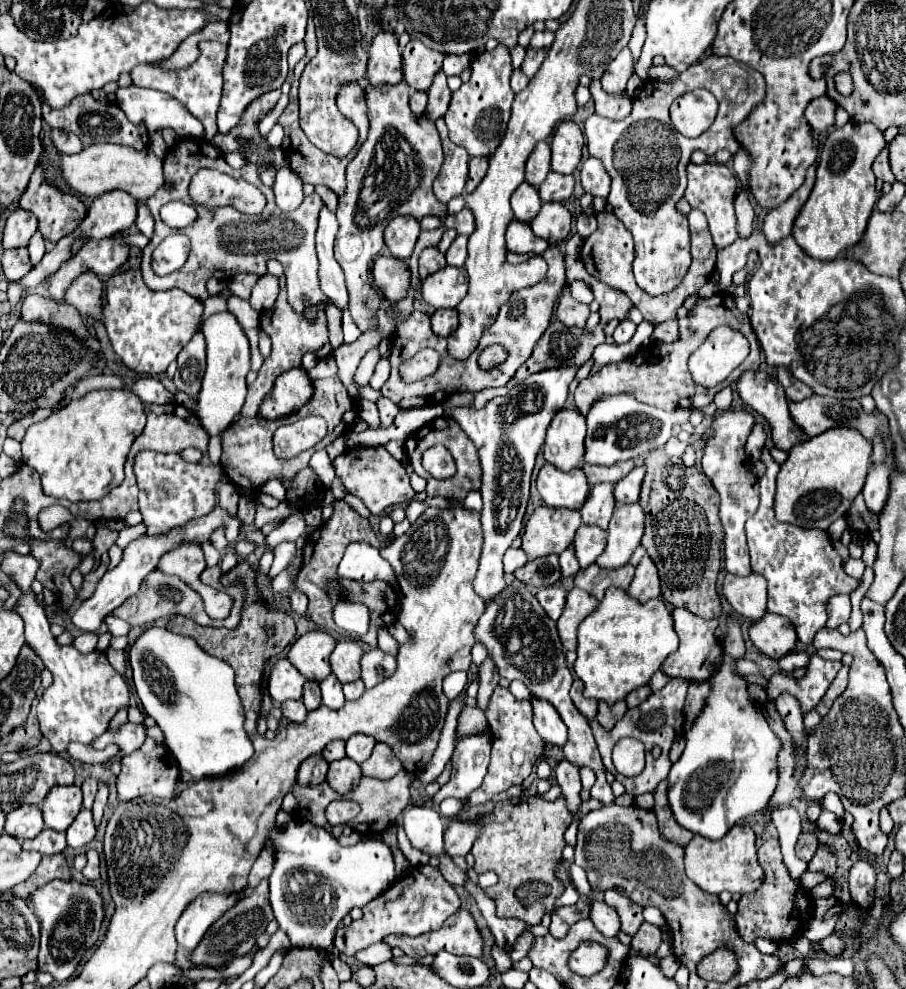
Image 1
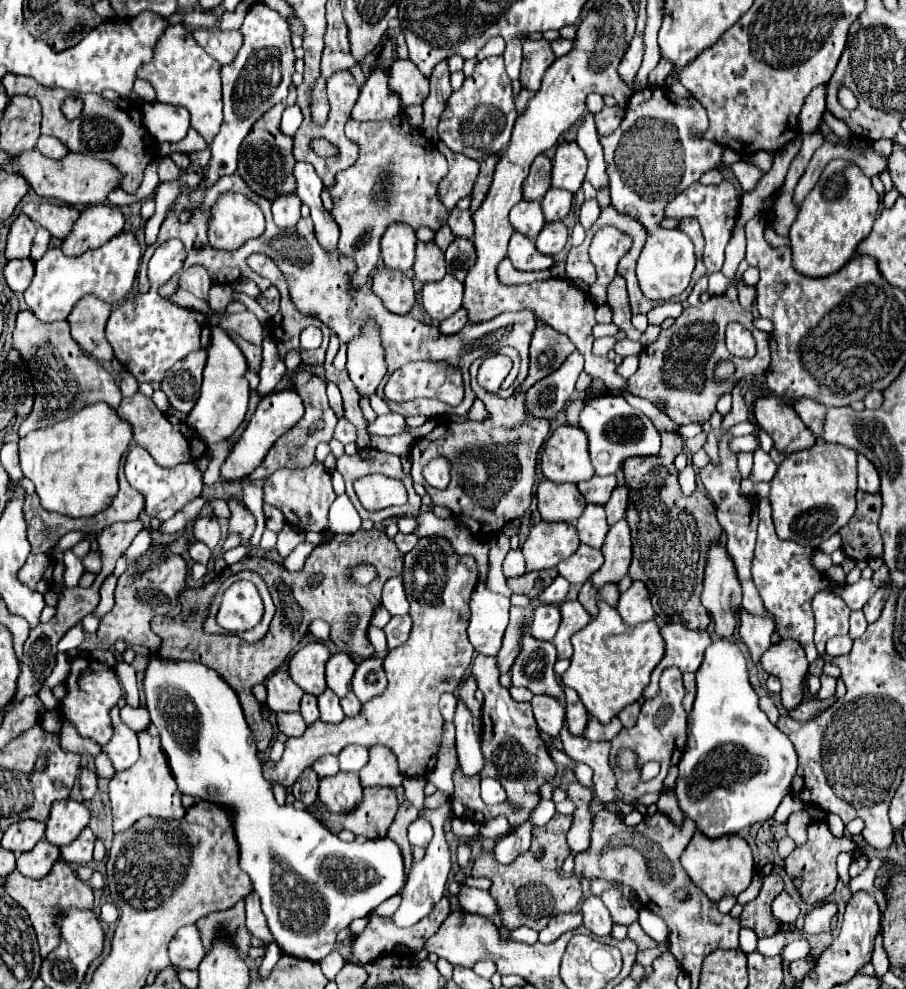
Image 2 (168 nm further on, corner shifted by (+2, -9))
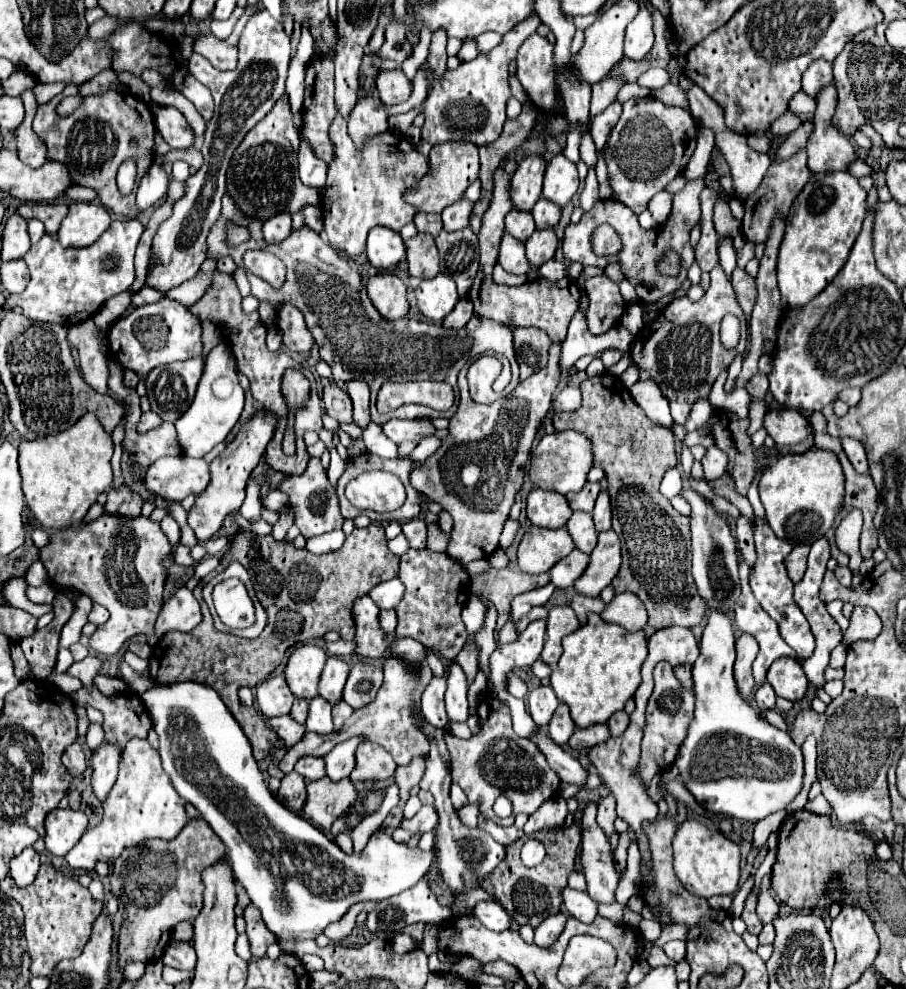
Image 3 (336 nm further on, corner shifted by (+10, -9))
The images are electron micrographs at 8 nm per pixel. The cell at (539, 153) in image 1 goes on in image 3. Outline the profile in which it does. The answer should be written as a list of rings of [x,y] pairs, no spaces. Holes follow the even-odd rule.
[[[529,155],[519,161],[511,181],[511,201],[521,211],[531,211],[541,197],[545,159],[541,155]]]

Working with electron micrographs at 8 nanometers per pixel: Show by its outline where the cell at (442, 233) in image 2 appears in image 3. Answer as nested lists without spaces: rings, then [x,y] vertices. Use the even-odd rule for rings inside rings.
[[[419,213],[415,217],[415,225],[421,233],[431,233],[433,237],[437,237],[443,231],[441,215],[435,215],[435,213]]]

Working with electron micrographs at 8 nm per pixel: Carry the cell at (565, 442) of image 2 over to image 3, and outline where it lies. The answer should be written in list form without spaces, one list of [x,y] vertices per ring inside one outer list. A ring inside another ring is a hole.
[[[567,429],[567,431],[557,431],[557,433],[549,433],[541,437],[541,441],[537,443],[531,455],[529,477],[539,489],[559,491],[567,495],[569,491],[579,491],[585,485],[591,465],[593,465],[593,459],[591,459],[589,439],[579,431]]]

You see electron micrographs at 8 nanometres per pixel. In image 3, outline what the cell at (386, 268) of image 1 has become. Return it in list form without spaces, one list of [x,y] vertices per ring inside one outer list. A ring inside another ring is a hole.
[[[379,273],[367,279],[367,293],[375,309],[387,319],[405,317],[409,311],[407,285],[393,273]]]

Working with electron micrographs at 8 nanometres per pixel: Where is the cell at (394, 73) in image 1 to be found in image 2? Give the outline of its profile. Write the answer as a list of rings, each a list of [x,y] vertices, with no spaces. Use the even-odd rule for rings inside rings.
[[[375,69],[371,73],[353,107],[351,117],[355,121],[383,121],[399,115],[401,101],[399,95],[389,89],[387,79],[387,73],[381,69]]]

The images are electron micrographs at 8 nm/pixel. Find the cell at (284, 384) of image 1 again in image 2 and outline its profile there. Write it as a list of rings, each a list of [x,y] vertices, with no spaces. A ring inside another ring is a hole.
[[[285,389],[285,391],[263,397],[261,403],[257,405],[255,413],[251,415],[249,425],[243,431],[241,439],[233,445],[231,453],[227,455],[227,461],[221,465],[221,479],[223,481],[239,481],[239,479],[251,475],[251,471],[255,471],[255,467],[263,461],[263,455],[267,455],[267,451],[273,447],[273,443],[285,431],[289,431],[301,417],[303,417],[303,403],[295,391]]]

